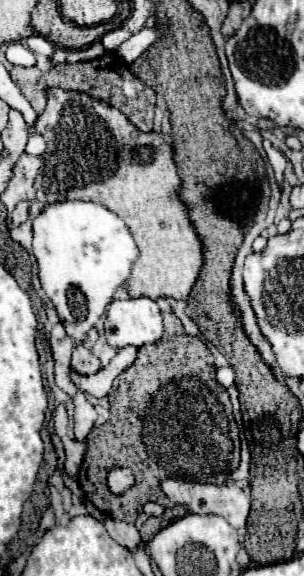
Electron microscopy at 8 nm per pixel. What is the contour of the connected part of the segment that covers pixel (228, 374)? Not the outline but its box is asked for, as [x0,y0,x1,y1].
[215,365,235,387]

